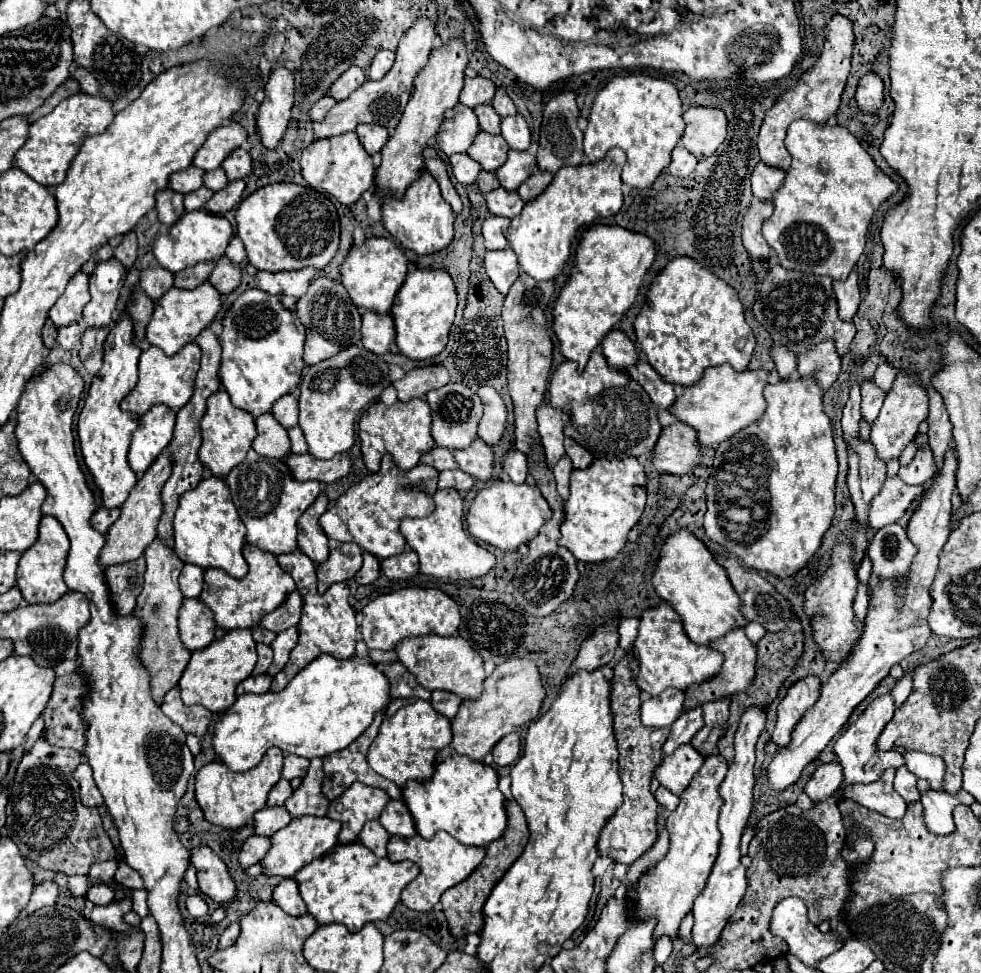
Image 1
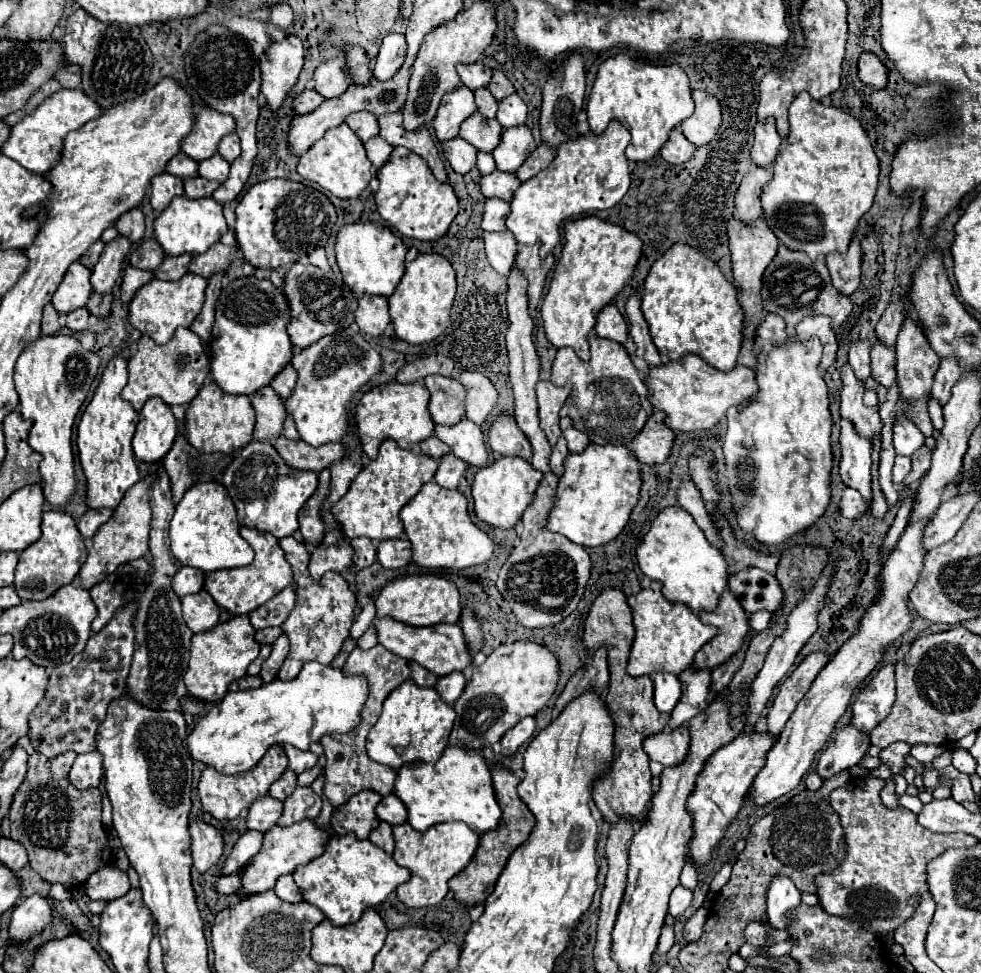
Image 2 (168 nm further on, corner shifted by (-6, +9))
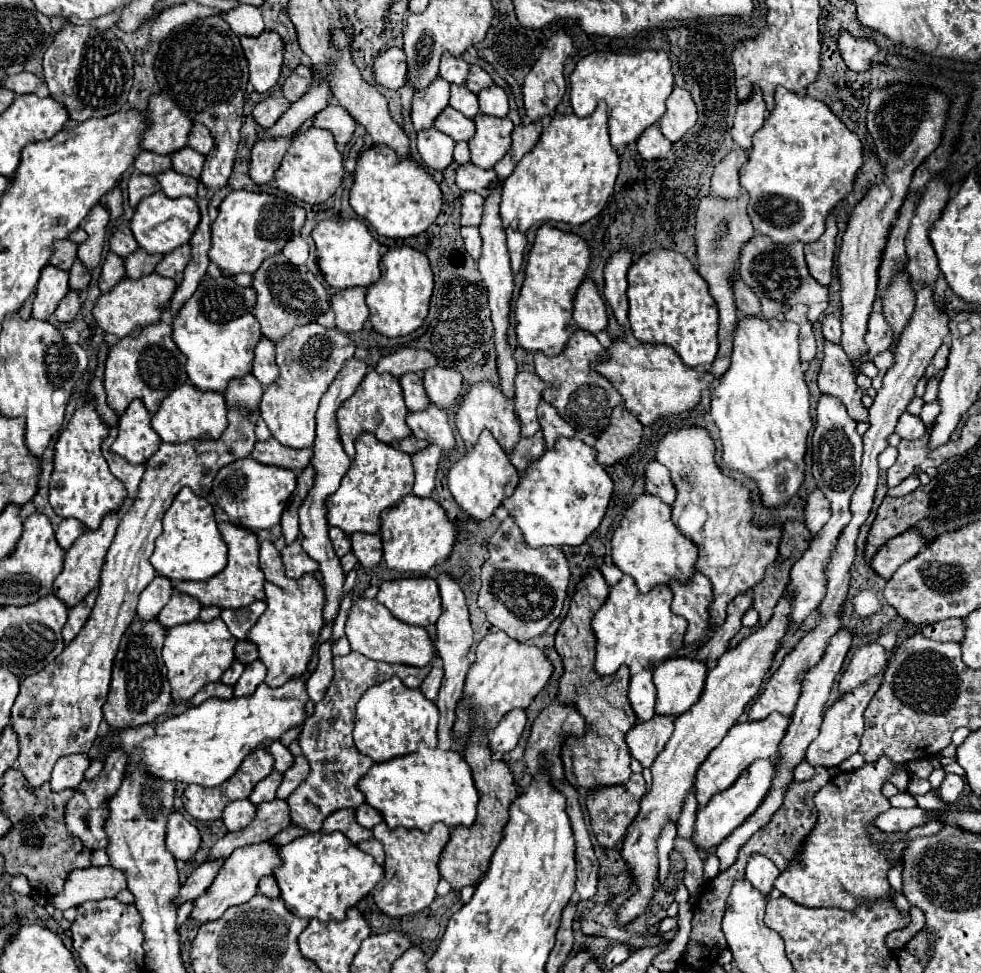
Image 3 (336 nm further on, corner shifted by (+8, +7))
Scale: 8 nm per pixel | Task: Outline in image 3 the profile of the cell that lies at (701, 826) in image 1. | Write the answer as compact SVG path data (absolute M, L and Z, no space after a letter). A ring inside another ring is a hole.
M773 712L765 720L735 724L727 732L723 742L709 752L707 760L697 770L695 788L697 788L697 802L699 802L699 806L707 804L709 798L713 798L713 794L719 794L719 792L727 790L741 776L741 772L747 770L755 760L759 760L759 758L765 758L765 760L773 758L777 754L781 738L785 736L787 726L789 726L789 716L785 716L781 712Z

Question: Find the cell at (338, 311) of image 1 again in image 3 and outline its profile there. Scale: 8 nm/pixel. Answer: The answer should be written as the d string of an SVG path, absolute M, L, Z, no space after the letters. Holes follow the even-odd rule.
M283 254L269 256L261 262L259 270L253 274L251 288L257 294L253 316L261 324L261 332L273 342L277 342L281 334L285 336L289 328L295 328L297 324L315 322L319 314L329 310L329 296L319 284L319 280L307 270L307 266L293 266L291 262L285 262Z

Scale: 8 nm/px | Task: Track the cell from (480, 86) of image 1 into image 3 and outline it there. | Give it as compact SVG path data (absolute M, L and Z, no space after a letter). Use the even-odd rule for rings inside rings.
M445 52L441 56L441 64L439 64L439 76L451 84L465 84L465 76L469 72L469 64L463 58L451 56L449 52Z

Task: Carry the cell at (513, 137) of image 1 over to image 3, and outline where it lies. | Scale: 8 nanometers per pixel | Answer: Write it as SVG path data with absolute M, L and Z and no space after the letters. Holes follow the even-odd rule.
M489 86L483 88L481 92L477 92L477 100L479 100L479 108L481 114L489 114L489 116L507 116L509 112L509 102L507 102L507 94L503 88L499 86Z

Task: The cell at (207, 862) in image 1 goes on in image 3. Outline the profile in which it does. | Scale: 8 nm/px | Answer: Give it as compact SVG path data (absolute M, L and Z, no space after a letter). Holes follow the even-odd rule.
M171 812L167 818L165 844L167 850L175 856L175 860L189 860L197 852L201 836L199 830L189 824L181 812Z

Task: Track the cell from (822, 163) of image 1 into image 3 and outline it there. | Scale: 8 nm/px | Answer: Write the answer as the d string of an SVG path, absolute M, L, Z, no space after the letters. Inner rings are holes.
M787 88L775 90L775 108L767 114L763 126L753 136L753 148L749 160L739 170L741 186L749 192L751 200L747 212L751 216L753 228L769 236L777 244L791 242L813 242L825 230L827 214L841 202L853 188L853 178L861 158L861 142L831 110L825 102L811 96L799 96Z

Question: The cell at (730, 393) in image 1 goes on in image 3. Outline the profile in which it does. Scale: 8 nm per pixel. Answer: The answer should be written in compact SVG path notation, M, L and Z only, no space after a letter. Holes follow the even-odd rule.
M615 338L607 348L607 360L601 360L591 366L595 372L605 376L615 390L623 396L625 406L637 416L643 426L649 426L661 416L679 414L695 408L701 400L701 390L707 390L717 380L709 372L689 368L681 358L663 344L637 344L629 346L625 340Z

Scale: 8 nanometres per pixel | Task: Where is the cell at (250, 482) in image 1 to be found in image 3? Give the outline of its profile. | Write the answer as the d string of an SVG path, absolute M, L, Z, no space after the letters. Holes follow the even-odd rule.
M245 458L221 468L217 480L213 482L213 496L233 524L249 530L271 530L279 524L281 512L297 486L295 482L297 474L289 468L265 466L257 464L251 458Z

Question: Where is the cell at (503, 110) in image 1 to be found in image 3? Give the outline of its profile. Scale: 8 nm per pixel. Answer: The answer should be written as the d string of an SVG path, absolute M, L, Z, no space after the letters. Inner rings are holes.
M469 66L469 76L467 76L465 84L467 84L467 88L471 92L479 92L481 88L489 88L489 84L493 84L493 80L491 80L491 76L483 68Z

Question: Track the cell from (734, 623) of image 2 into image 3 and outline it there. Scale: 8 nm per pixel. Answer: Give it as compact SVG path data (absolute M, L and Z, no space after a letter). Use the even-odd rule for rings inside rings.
M693 572L693 578L687 582L671 580L669 582L673 590L673 604L671 610L687 620L687 632L685 632L685 646L693 646L699 638L709 638L709 604L713 600L709 578L701 572Z

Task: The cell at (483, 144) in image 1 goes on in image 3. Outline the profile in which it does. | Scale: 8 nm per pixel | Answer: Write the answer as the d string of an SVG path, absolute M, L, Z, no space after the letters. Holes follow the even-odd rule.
M447 106L433 122L433 126L447 136L451 136L455 142L459 140L471 140L473 138L473 120L465 118L461 112Z

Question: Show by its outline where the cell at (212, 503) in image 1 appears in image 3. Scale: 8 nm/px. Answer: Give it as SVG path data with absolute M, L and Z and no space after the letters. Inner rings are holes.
M183 488L167 514L163 516L163 532L155 540L155 550L149 556L151 566L159 576L169 578L173 584L181 580L205 580L225 568L227 548L217 530L215 512L205 498L195 496L189 488Z

